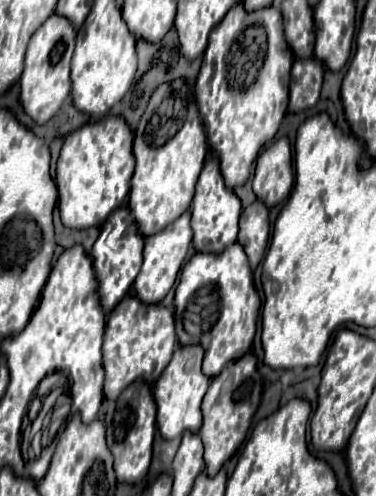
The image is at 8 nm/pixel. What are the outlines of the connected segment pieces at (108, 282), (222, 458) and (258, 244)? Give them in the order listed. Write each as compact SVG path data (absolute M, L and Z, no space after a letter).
M128 208L114 210L114 214L110 214L110 218L100 228L100 236L92 248L92 262L98 280L98 296L104 312L112 312L114 306L132 292L134 278L138 276L138 270L142 266L142 250L144 250L144 238L138 234L132 212Z
M246 354L238 362L230 362L220 376L212 378L210 388L202 400L202 414L204 426L200 428L200 438L204 442L204 460L206 460L206 474L214 476L224 466L226 460L242 446L246 434L252 424L252 416L258 410L262 396L262 378L256 370L256 358Z
M256 200L248 208L244 208L240 216L240 234L238 234L238 242L242 244L252 268L256 268L262 262L264 252L268 248L268 240L270 240L270 212L260 200Z

